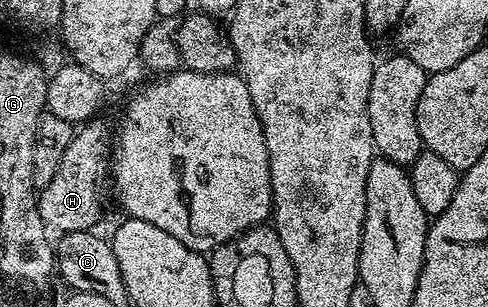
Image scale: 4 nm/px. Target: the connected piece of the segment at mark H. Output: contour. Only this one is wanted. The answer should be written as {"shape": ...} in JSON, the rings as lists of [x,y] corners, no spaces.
{"shape":[[[100,118],[85,122],[72,133],[70,146],[66,146],[66,154],[62,154],[62,162],[58,166],[58,174],[50,178],[46,187],[39,189],[40,213],[42,222],[48,225],[53,233],[63,234],[65,232],[87,232],[97,227],[100,220],[100,211],[104,208],[104,184],[106,188],[106,173],[110,168],[110,148],[108,143],[114,140],[114,136],[108,133],[106,125]]]}

